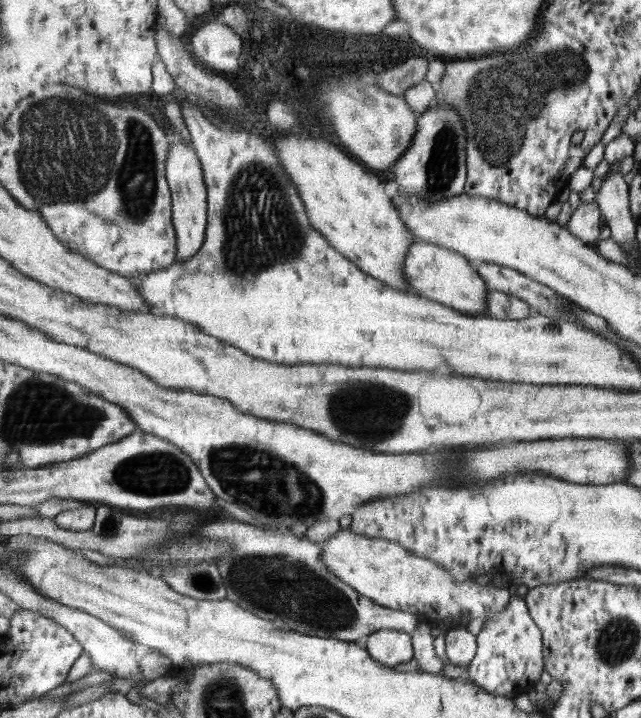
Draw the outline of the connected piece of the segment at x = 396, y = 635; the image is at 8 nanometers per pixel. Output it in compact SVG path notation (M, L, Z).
M378 631L366 638L363 644L375 661L387 667L393 668L414 659L411 636L401 631Z

